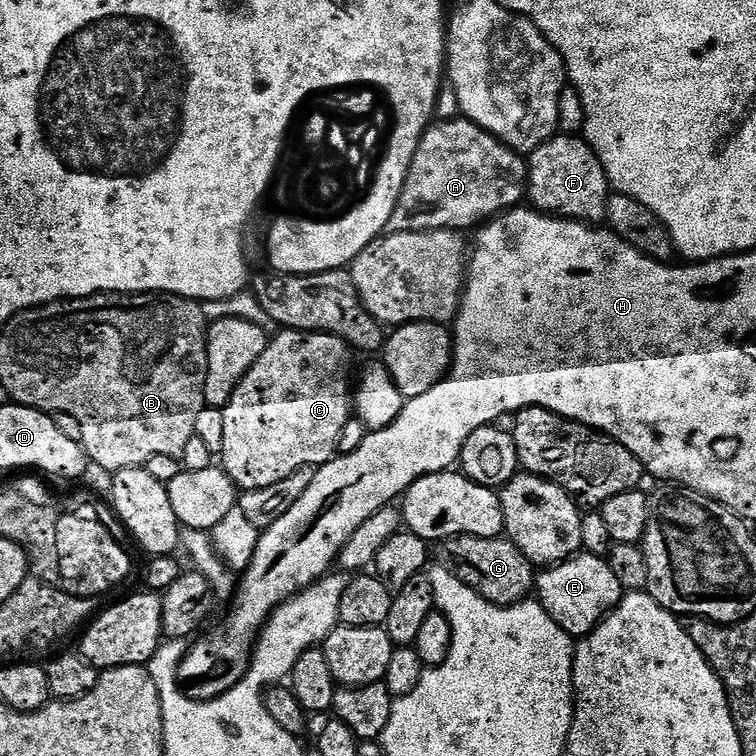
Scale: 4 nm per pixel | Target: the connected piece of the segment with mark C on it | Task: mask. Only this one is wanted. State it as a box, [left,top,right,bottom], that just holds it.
[218,330,353,492]

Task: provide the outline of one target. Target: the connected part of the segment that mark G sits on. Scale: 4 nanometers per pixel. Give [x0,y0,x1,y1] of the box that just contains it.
[434,536,535,607]

